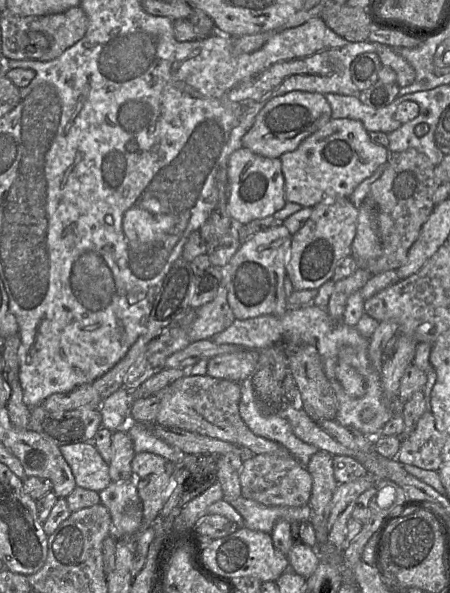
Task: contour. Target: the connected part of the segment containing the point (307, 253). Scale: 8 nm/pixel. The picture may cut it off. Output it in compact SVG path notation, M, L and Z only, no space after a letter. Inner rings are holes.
M346 197L324 201L313 207L310 217L292 235L286 274L294 290L319 289L325 282L332 280L338 263L351 255L358 214L359 208Z

